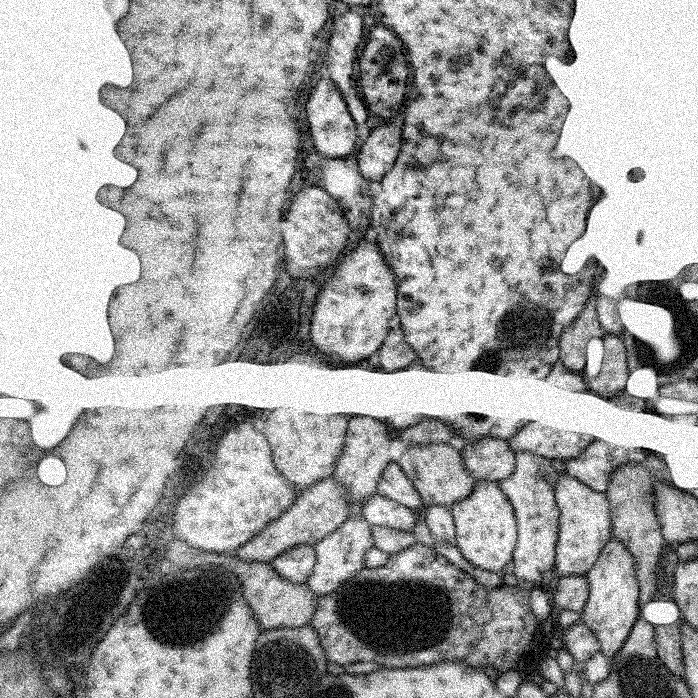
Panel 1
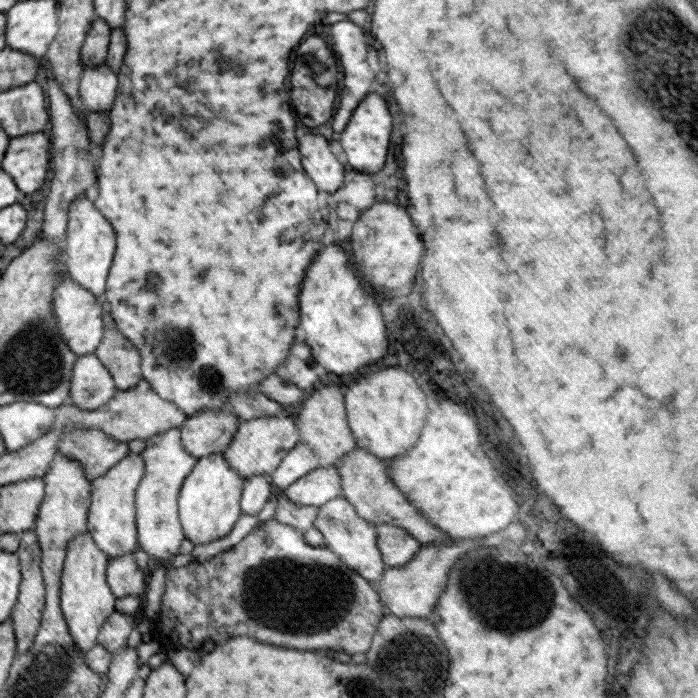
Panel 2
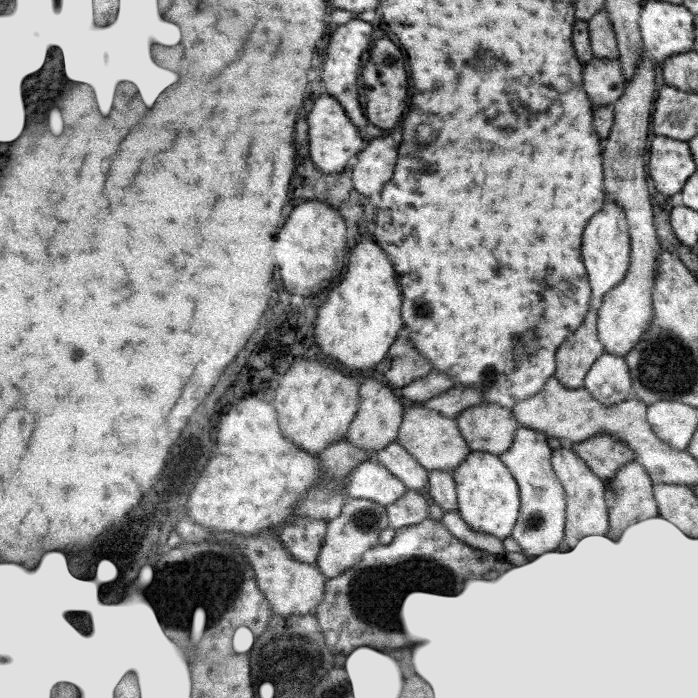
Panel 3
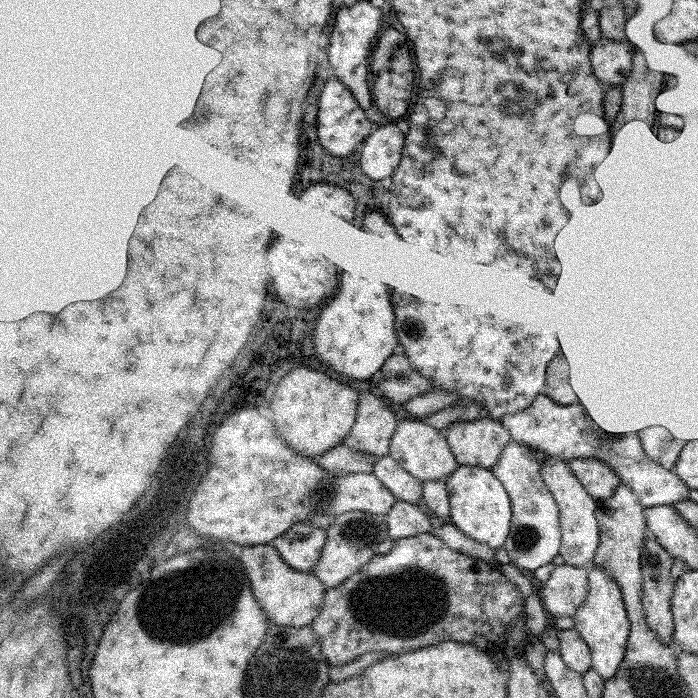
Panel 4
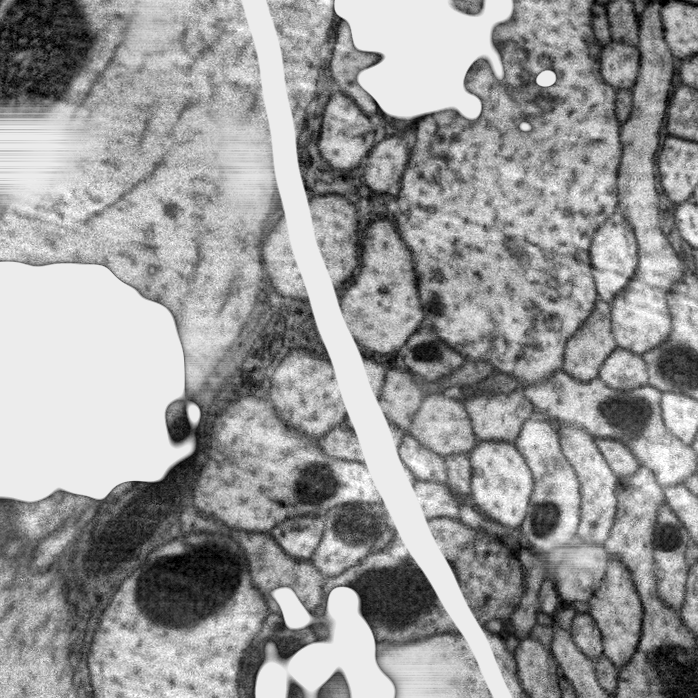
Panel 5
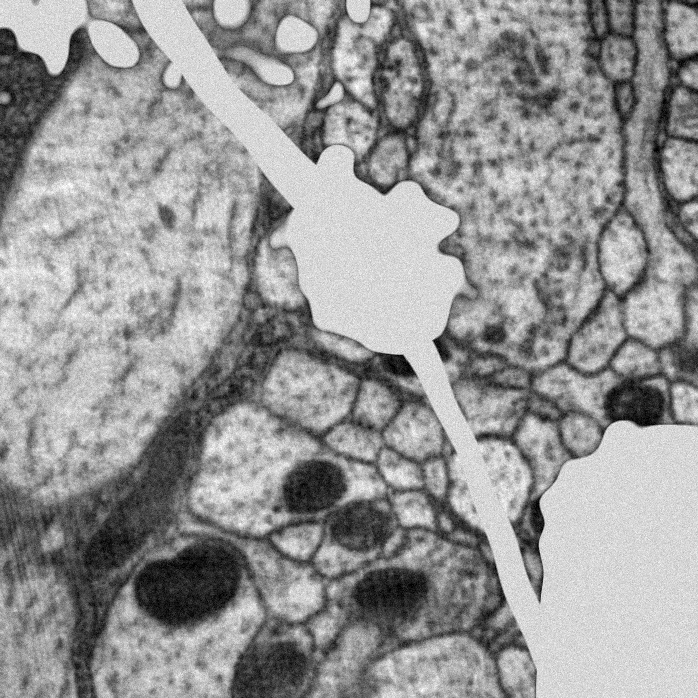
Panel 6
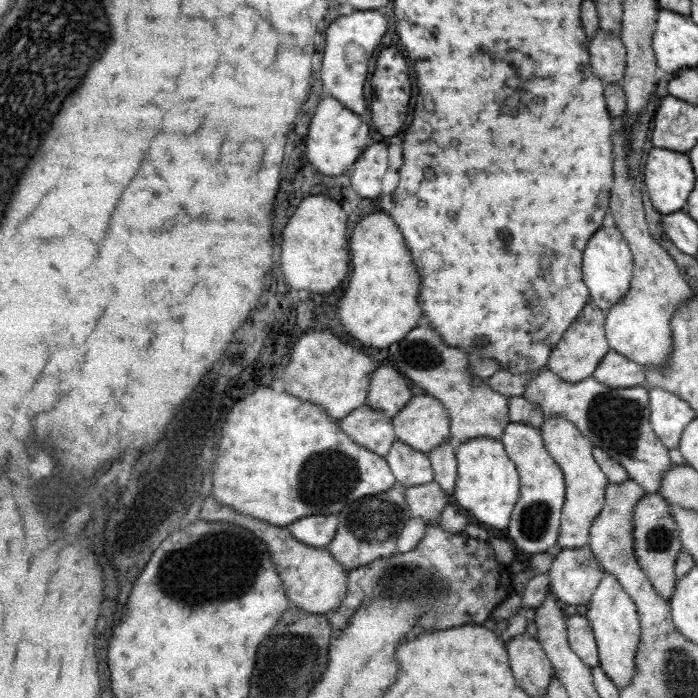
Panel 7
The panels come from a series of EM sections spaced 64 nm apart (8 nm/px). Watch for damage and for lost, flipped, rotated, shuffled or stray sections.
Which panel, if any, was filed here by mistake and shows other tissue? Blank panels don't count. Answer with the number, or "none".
none

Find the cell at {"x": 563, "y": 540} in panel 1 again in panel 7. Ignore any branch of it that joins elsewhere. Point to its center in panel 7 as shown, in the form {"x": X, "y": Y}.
{"x": 587, "y": 485}

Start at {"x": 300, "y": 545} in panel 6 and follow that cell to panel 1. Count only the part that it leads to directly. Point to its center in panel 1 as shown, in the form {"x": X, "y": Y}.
{"x": 296, "y": 566}

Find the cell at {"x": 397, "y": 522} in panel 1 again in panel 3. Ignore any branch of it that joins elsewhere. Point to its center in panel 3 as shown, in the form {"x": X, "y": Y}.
{"x": 371, "y": 481}

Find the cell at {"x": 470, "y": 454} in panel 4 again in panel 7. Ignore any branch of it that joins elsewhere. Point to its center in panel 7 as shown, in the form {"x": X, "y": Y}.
{"x": 476, "y": 411}

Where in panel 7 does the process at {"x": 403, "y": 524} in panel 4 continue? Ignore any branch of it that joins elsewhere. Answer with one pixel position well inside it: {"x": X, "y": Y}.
{"x": 429, "y": 501}

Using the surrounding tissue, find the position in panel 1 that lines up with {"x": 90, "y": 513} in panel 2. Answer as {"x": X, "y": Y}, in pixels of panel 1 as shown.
{"x": 605, "y": 526}

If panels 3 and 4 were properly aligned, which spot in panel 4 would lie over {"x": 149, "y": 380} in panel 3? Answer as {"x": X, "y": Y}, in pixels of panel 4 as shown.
{"x": 142, "y": 395}

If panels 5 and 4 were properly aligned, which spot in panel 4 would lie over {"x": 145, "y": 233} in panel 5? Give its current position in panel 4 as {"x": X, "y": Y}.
{"x": 147, "y": 243}

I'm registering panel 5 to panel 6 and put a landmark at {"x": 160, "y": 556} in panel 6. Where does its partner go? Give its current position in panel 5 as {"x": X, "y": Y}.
{"x": 167, "y": 549}

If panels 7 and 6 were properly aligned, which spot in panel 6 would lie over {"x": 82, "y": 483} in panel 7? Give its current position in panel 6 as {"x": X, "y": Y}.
{"x": 62, "y": 495}

